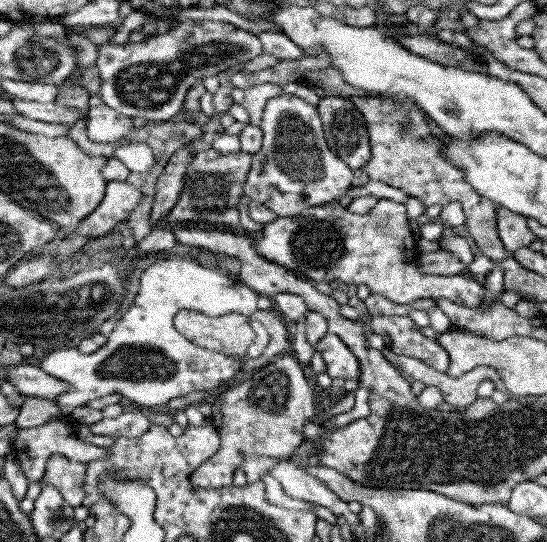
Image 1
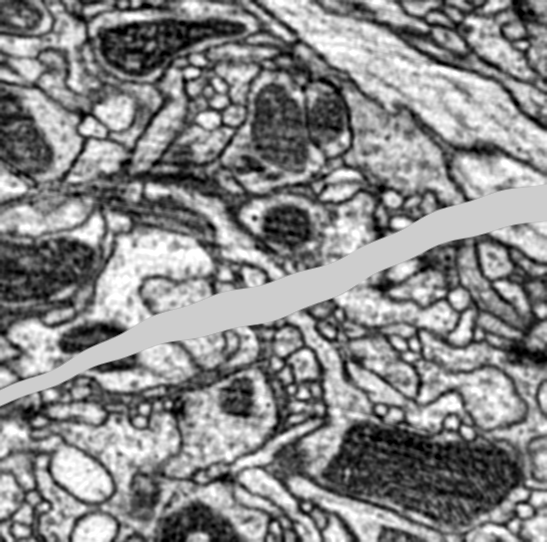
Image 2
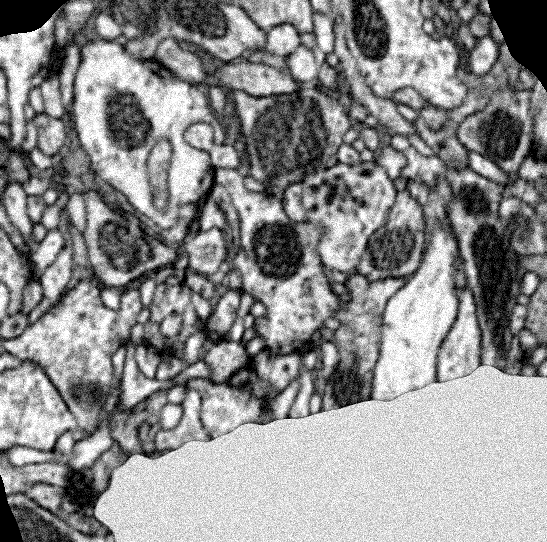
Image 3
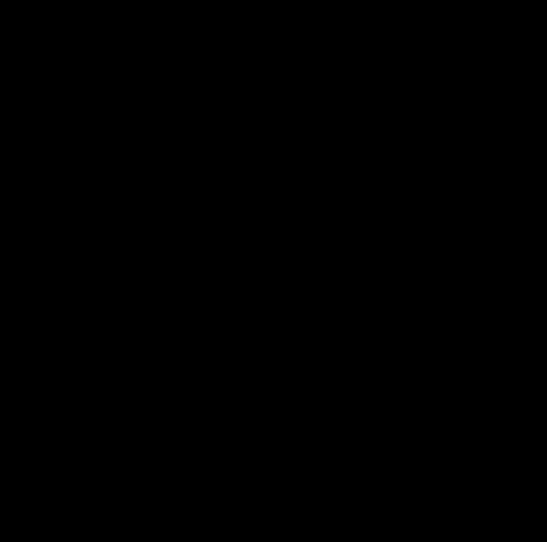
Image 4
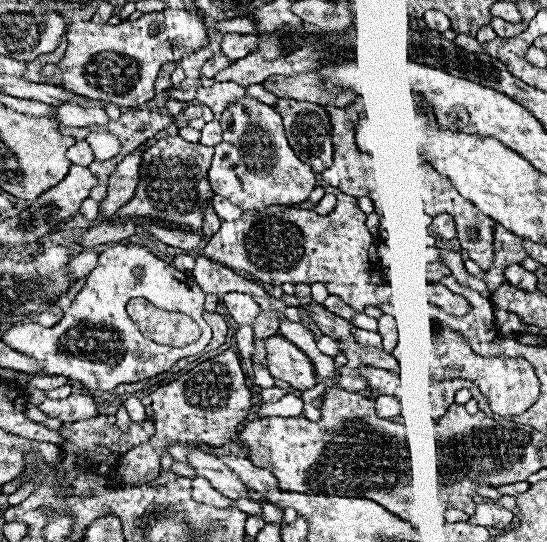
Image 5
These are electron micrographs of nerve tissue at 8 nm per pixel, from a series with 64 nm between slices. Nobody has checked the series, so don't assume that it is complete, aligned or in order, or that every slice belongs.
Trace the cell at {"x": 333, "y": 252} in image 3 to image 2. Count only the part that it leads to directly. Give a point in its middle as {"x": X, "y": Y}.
{"x": 273, "y": 152}

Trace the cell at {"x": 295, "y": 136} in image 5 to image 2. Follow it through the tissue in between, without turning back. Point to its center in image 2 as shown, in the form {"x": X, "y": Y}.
{"x": 329, "y": 118}

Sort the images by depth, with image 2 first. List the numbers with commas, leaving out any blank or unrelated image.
2, 1, 5, 3

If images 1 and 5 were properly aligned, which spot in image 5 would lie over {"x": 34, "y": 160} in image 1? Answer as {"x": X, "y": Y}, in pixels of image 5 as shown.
{"x": 1, "y": 133}

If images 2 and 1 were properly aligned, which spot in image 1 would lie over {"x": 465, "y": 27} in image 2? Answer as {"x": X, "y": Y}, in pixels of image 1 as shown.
{"x": 474, "y": 29}

